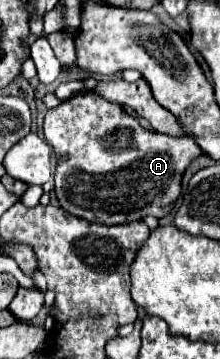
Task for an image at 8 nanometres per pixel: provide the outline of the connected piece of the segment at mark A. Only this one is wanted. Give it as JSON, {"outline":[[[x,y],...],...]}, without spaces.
{"outline":[[[81,91],[65,99],[55,109],[49,109],[43,123],[45,141],[53,147],[57,157],[55,169],[55,193],[59,205],[81,219],[99,225],[119,225],[141,221],[145,215],[157,219],[171,213],[181,195],[181,177],[187,165],[203,155],[199,145],[187,137],[169,137],[161,133],[151,133],[139,125],[135,117],[123,111],[121,105],[109,103],[93,91]]]}

